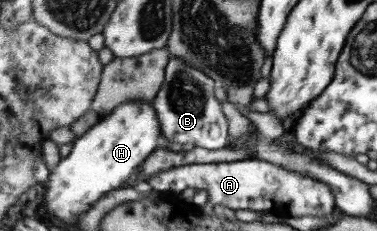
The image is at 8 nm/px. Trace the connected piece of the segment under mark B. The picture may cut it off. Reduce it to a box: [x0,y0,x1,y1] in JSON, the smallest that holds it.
[153,57,228,150]

